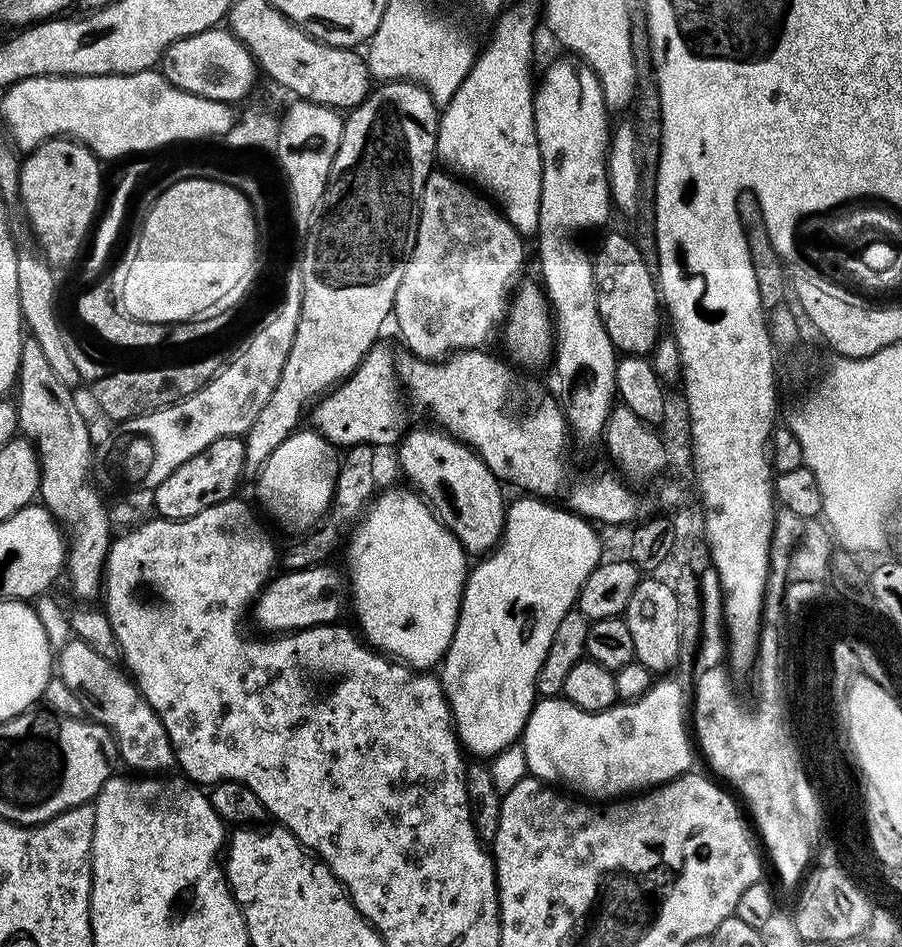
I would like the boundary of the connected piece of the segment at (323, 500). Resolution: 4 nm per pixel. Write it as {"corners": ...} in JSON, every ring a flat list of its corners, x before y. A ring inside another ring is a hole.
{"corners":[[315,430,304,431,293,432,278,450,274,450,274,454,270,454,255,481,256,496,268,507,269,514,292,528,315,525,329,511,341,466,333,445]]}

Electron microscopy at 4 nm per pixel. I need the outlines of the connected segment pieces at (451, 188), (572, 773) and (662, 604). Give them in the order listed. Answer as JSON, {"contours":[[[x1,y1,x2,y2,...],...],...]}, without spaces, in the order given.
{"contours":[[[434,170,424,183,420,195,416,245,406,274,398,286,394,309,394,324,396,320,401,334,416,351,413,353,419,359,429,362,436,362,449,354,465,350,483,349,487,345,484,343,495,332,497,335,498,329,503,325,508,315,510,297,514,292,512,280,519,281,520,271,524,268,525,241,499,207,463,179,444,172]],[[672,678,657,679,652,687,637,700,617,702,604,712,584,712,578,706,574,706,569,700,563,698,537,699,536,705,532,707,530,718,524,727,524,734,522,737,522,747,526,754,529,773,535,776,538,780,555,782,557,785,567,786,569,789,577,788,577,790,572,790,575,790,577,793,583,794,585,797,591,798,596,802,608,802,613,798,624,798,629,794,636,794,641,790,654,788,657,784,666,784,670,780,675,780,678,776,685,775,685,773,691,769,688,767,692,764,692,748,694,752,694,744,690,739,689,725,687,723,684,725,684,692,680,689,678,681,668,679]],[[651,578,641,579,634,598,630,598,628,611,622,618,630,626,636,660,654,674,671,673,668,671,675,669,680,663,679,654,683,648,681,617,682,614,678,612,678,598,670,586]]]}

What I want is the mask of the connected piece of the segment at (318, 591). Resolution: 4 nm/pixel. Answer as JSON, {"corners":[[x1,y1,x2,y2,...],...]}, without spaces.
{"corners":[[315,566,299,569,296,572,281,571,279,574,273,575,250,609,251,619,256,619,257,626,264,631,261,633,287,634,298,632,302,628,318,628,321,624,336,624,339,616,343,614,344,608,346,612,346,580,338,569,328,567]]}

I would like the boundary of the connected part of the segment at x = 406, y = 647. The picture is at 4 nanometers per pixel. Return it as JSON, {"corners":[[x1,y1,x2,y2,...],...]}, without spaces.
{"corners":[[405,487,381,491,355,525,356,533,348,544,349,572,346,572,350,585,350,608,356,611,359,635,369,648,399,660,409,668,432,670,443,661,454,638,464,584,470,571,470,556,458,538,440,522,429,501,420,492]]}

